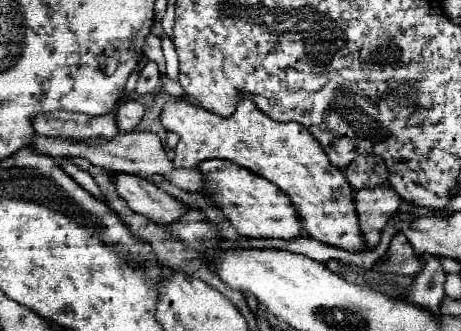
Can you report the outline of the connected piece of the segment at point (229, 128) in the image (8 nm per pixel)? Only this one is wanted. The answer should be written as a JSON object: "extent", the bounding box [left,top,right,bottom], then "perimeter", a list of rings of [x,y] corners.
{"extent":[160,98,366,250],"perimeter":[[[168,98],[160,114],[160,124],[180,136],[180,142],[174,150],[174,164],[178,168],[192,168],[208,158],[230,160],[276,184],[280,192],[290,198],[308,236],[344,250],[366,248],[358,220],[322,220],[324,214],[356,214],[352,202],[354,198],[342,170],[330,164],[320,144],[302,124],[276,122],[246,98],[238,102],[234,114],[228,118],[192,104],[188,98]]]}

